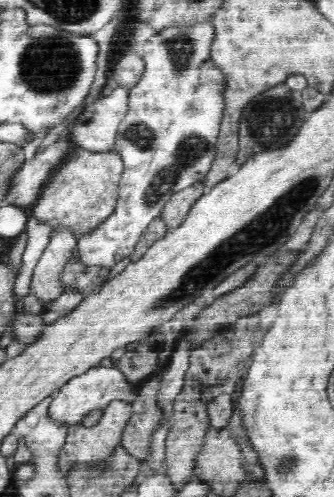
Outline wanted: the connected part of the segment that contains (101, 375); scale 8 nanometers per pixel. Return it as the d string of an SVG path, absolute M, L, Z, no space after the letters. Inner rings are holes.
M105 364L97 365L82 375L75 376L54 393L54 399L48 411L49 418L64 423L68 429L71 425L82 423L83 418L87 417L91 411L105 410L111 401L125 399L125 402L129 401L131 405L135 401L134 392L136 389L129 386L119 369Z

